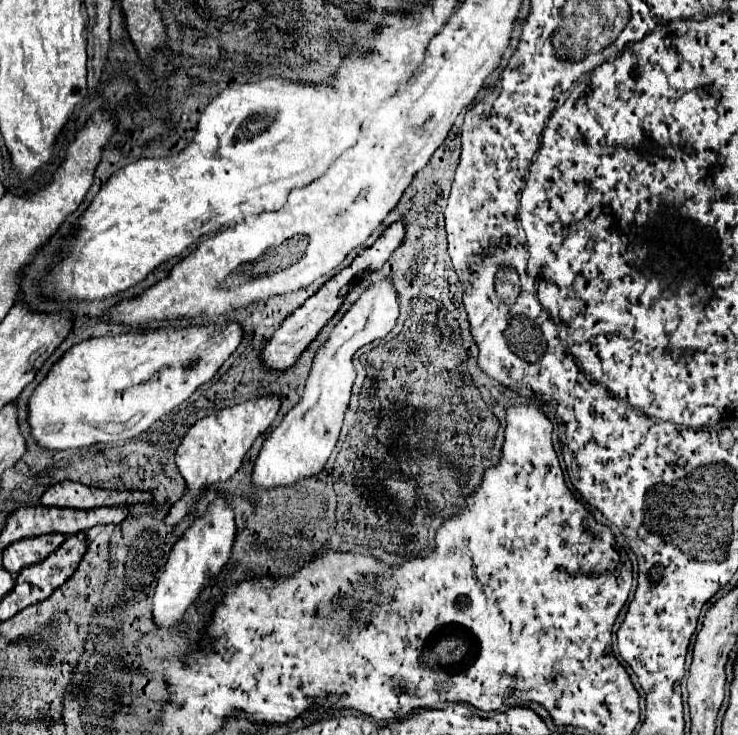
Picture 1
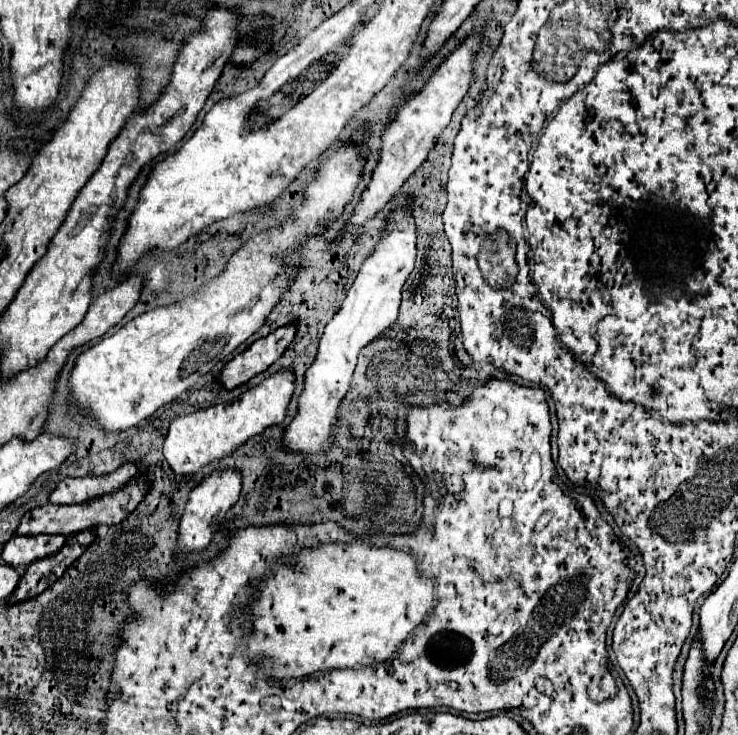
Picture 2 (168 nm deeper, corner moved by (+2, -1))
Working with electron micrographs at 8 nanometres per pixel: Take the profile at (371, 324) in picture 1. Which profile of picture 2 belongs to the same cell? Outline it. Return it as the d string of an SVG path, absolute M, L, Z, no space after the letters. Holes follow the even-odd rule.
M408 205L392 211L388 217L388 233L382 235L380 243L372 255L364 261L354 285L348 289L348 295L340 311L326 325L324 335L318 345L318 355L308 367L304 377L304 389L298 397L298 413L292 423L282 433L282 449L292 453L320 453L330 443L332 425L342 399L346 397L356 367L356 359L362 347L382 337L396 319L400 309L400 291L408 275L414 269L416 259L416 225L408 213Z

